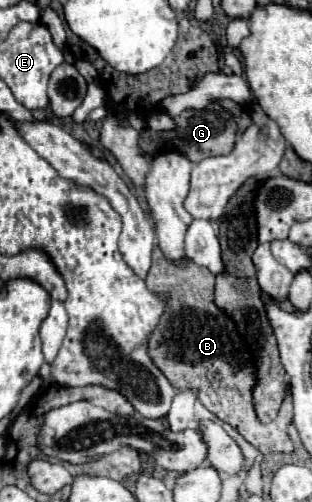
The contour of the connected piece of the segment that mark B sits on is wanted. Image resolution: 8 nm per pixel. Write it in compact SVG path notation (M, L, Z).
M155 248L153 266L145 282L155 284L151 286L155 294L165 296L165 310L161 314L157 328L149 338L149 356L153 358L157 368L167 376L167 380L173 386L177 386L177 390L187 390L187 388L197 390L203 406L211 410L217 418L233 426L261 454L269 454L269 452L291 454L293 442L287 436L287 426L293 418L293 406L289 392L287 398L283 400L277 420L269 424L259 424L251 400L255 370L251 358L247 354L241 354L239 334L235 330L233 320L225 312L221 312L213 302L211 272L207 268L197 266L191 260L169 262L163 258L163 252Z

